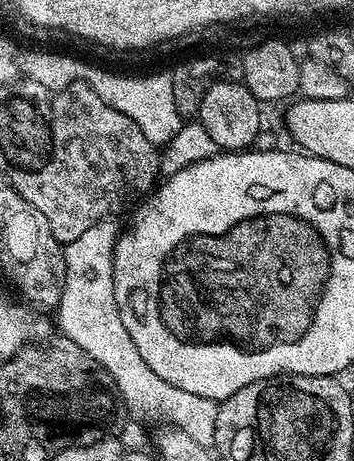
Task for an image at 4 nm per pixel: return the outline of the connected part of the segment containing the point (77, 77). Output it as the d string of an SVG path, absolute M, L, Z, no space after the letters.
M38 50L35 54L23 53L20 58L20 70L29 81L44 84L49 90L67 90L75 84L85 84L100 96L116 112L124 112L152 140L156 147L165 147L166 143L180 132L184 119L176 112L176 96L172 96L172 77L166 74L150 74L147 78L125 78L122 74L109 74L98 66L89 66L70 54L45 54Z

